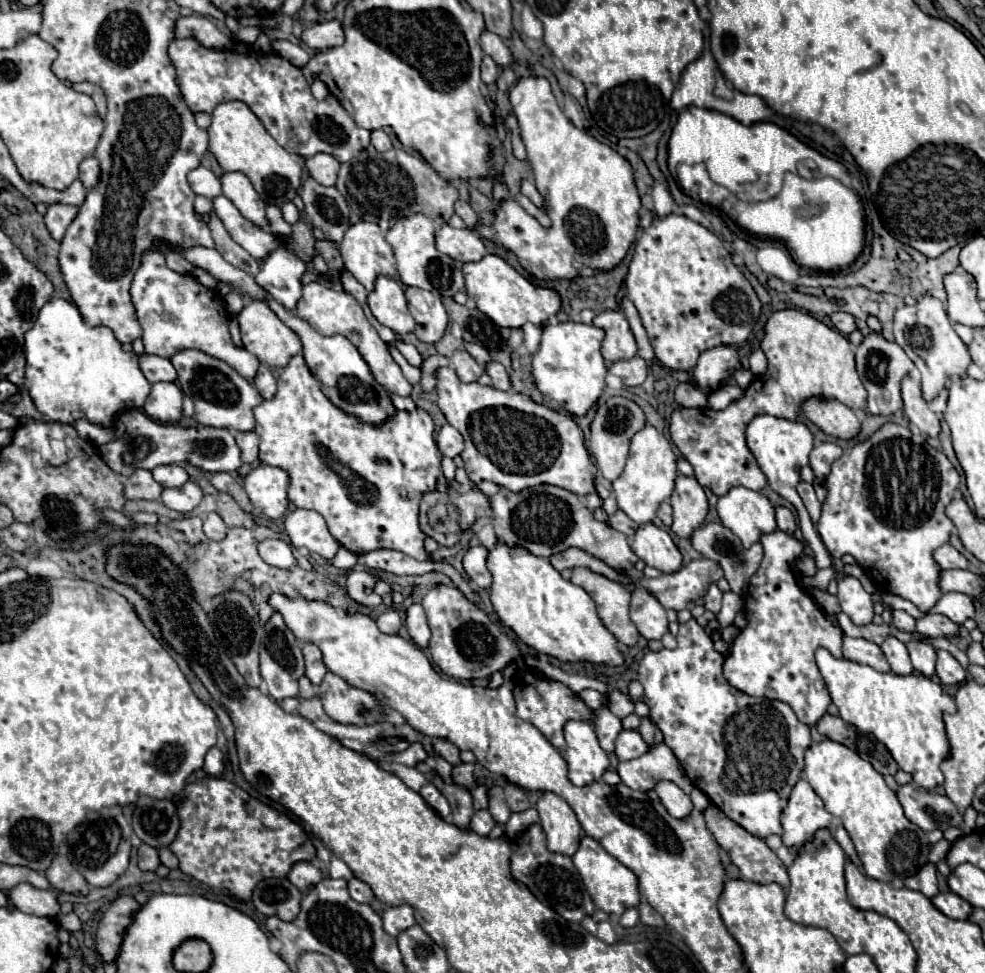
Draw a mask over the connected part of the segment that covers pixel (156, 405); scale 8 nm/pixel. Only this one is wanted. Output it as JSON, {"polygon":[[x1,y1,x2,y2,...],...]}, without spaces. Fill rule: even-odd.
{"polygon":[[154,383,144,411,154,421,178,423,182,419,182,391,176,383]]}

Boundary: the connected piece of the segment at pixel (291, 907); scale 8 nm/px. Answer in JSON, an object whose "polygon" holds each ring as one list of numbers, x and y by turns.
{"polygon":[[286,877,282,879,264,879,256,885,252,903,266,917,276,915,282,921,294,921,300,913,302,893]]}

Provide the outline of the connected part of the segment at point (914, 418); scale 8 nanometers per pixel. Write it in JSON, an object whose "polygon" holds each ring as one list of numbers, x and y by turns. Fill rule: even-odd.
{"polygon":[[906,375,900,381,900,393,904,401,904,415,906,419,916,425,922,433,930,437,938,437,940,433,940,419,936,413,928,409,928,403,922,399,922,389,920,389,920,379,918,375]]}

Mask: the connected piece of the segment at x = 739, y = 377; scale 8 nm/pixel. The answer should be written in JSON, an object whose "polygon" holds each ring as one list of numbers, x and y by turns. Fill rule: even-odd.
{"polygon":[[736,370,734,371,734,380,737,382,737,384,743,389,746,390,748,385,754,381,755,376,750,370]]}

